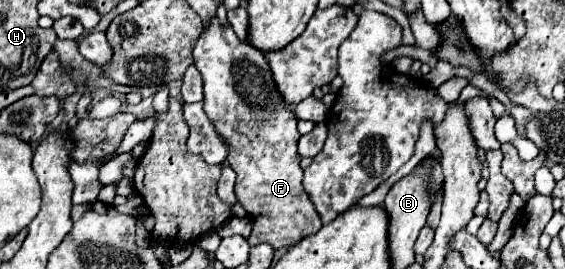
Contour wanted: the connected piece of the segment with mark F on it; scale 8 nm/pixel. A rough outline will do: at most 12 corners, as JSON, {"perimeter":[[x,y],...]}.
{"perimeter":[[213,17],[193,47],[249,245],[323,223],[263,53]]}

